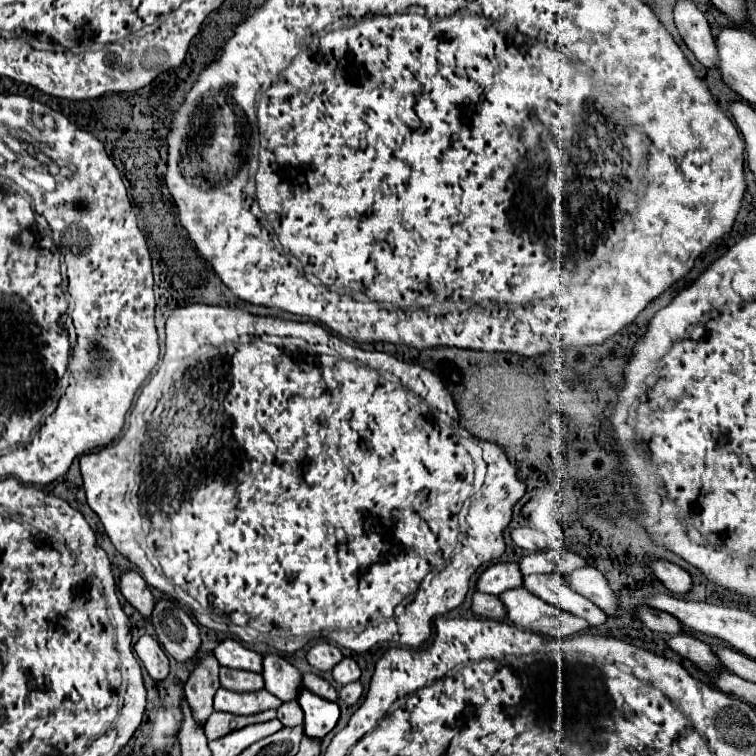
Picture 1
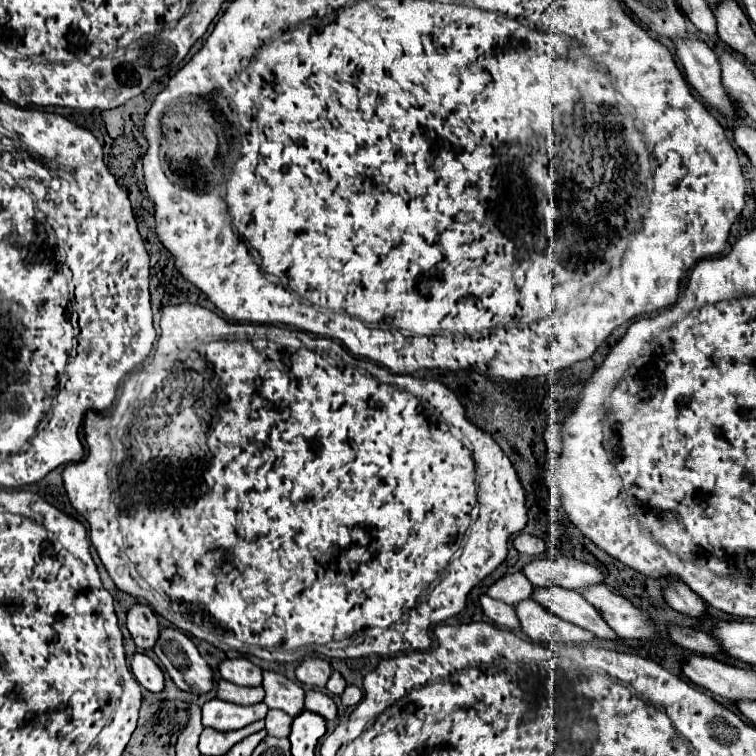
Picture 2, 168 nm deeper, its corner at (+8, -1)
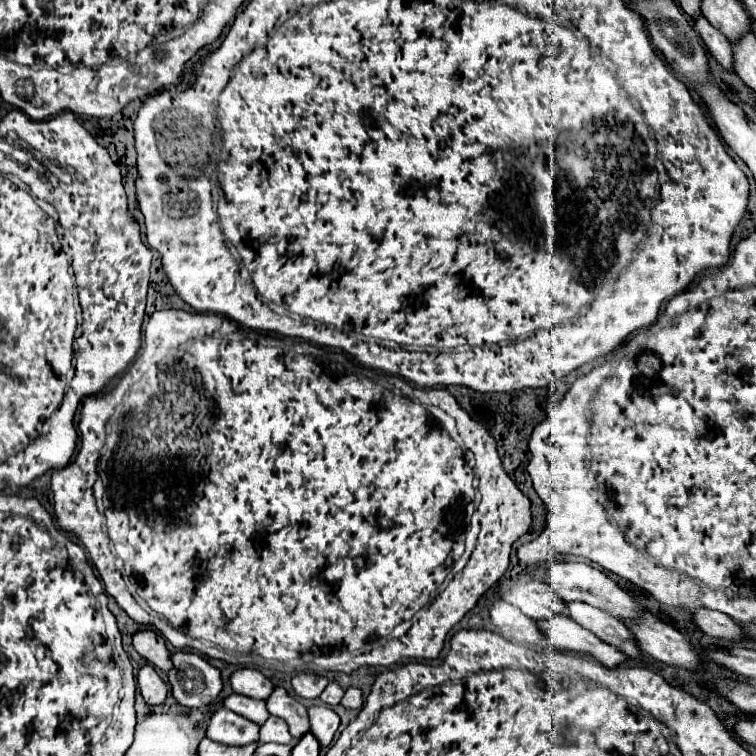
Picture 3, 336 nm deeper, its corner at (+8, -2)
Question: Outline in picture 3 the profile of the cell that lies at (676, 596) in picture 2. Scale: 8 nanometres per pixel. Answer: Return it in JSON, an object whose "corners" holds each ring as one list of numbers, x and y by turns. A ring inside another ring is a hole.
{"corners":[[697,608,697,612,693,612,693,622,701,632,705,632,713,638,737,640,741,636,741,626,737,622,733,622,729,616,715,612,715,610]]}

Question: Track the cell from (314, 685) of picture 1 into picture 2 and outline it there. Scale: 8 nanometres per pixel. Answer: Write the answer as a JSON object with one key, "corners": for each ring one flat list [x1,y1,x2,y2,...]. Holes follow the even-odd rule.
{"corners":[[307,691,305,695,305,709,311,713,321,715,327,723,335,721,337,717,337,707,333,703,333,699,321,691]]}

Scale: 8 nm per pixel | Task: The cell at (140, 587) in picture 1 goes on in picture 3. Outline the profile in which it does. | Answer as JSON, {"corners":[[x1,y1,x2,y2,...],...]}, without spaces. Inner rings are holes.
{"corners":[[137,630,133,634,133,648,163,672,173,666,169,660,169,650,165,648,165,640,155,630]]}

